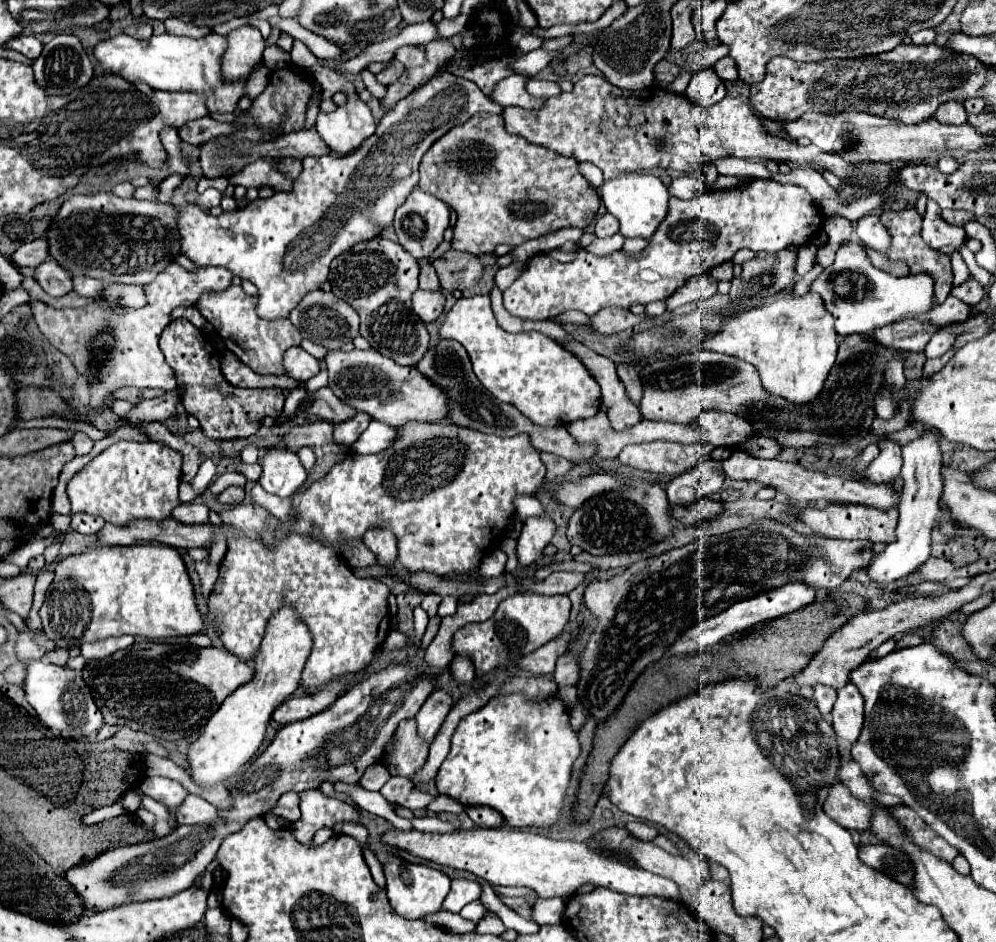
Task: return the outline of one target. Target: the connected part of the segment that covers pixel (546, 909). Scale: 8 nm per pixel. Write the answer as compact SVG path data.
M559 897L555 899L537 899L533 905L533 921L537 925L557 925L561 923L565 905Z

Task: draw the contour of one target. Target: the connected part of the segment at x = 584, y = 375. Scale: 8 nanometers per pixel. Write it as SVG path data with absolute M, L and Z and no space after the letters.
M477 295L469 299L459 299L451 311L445 315L445 321L439 329L441 339L453 339L465 347L469 353L469 359L473 363L473 371L481 385L491 391L499 401L515 405L523 415L527 415L535 425L541 427L557 427L557 425L569 425L571 421L577 419L587 419L593 417L599 411L599 385L597 381L589 375L587 367L571 355L571 351L563 349L557 341L551 337L539 333L539 331L527 331L527 333L507 333L503 331L495 315L491 311L491 301L489 295Z

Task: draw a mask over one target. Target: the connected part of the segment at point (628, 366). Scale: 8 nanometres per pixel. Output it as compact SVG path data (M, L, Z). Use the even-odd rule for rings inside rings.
M619 363L619 365L617 365L617 375L619 375L619 379L623 381L629 399L631 399L633 403L637 403L637 401L641 399L641 381L639 381L639 377L637 377L637 373L635 373L633 363Z

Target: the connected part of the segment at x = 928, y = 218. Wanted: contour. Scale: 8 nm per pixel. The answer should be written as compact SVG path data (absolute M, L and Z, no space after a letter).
M933 201L927 203L927 213L923 217L923 231L921 231L925 243L933 249L939 249L943 245L953 245L955 249L959 249L963 245L963 241L967 239L963 227L945 223L939 217L939 211L941 209L937 207L937 203L933 203Z

